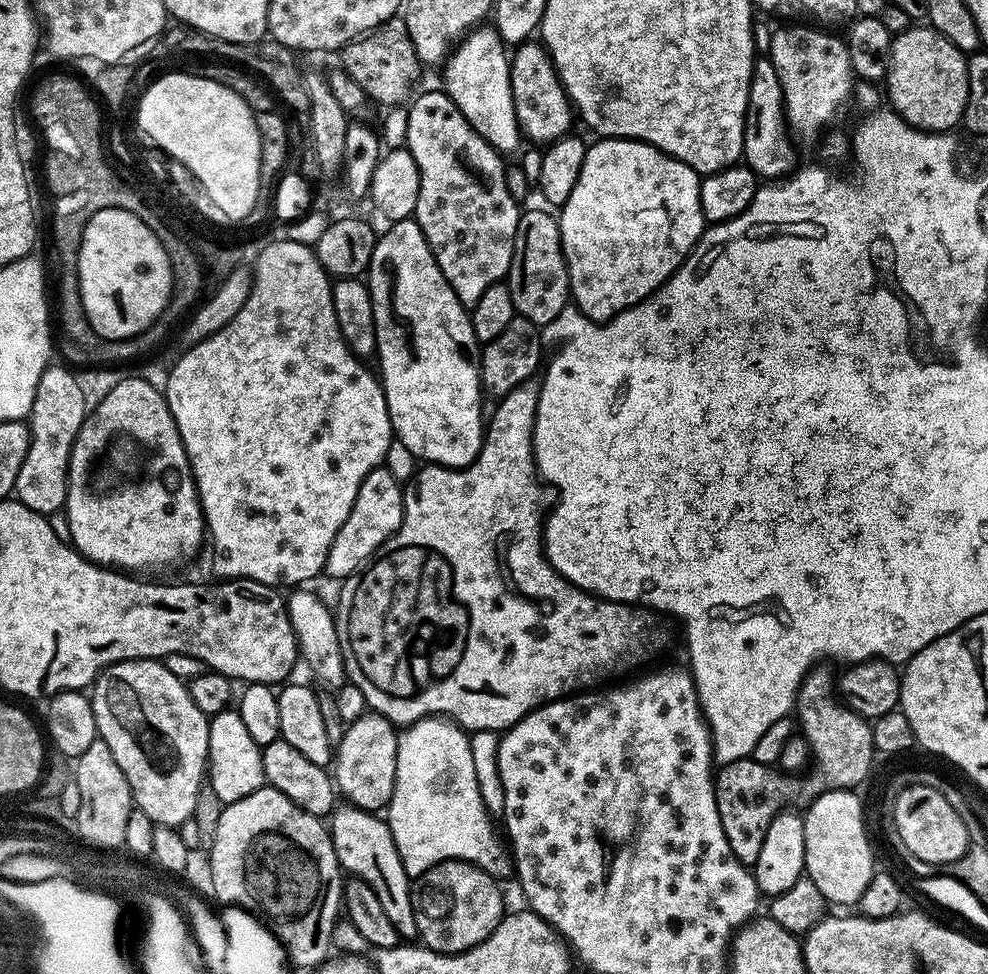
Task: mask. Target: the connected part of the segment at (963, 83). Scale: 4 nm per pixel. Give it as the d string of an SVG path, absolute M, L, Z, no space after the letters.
M913 26L905 32L897 32L892 37L890 50L890 66L886 77L888 84L888 100L891 111L896 112L915 128L924 132L953 131L955 124L959 125L964 118L966 102L968 101L968 62L965 53L957 50L950 41L931 26Z

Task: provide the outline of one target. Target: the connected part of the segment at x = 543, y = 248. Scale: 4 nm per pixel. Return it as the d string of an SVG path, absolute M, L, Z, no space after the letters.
M540 208L521 211L518 234L514 238L514 258L506 277L516 315L524 316L537 326L554 322L554 318L570 304L568 263L560 241L560 222L553 213L551 216L543 212L548 210Z

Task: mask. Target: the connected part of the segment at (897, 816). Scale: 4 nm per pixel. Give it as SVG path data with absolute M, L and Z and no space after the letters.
M914 783L898 794L894 806L894 822L907 849L915 857L937 866L951 866L966 855L969 838L965 822L958 816L942 792L920 783Z

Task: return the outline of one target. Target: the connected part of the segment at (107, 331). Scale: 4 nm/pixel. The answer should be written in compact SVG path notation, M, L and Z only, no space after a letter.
M121 206L109 207L109 208L96 208L83 221L84 232L79 233L80 238L80 256L76 260L76 265L80 271L80 301L84 304L84 313L86 318L90 322L90 326L94 329L99 336L106 338L107 340L130 340L140 335L142 332L146 332L150 325L157 323L161 319L160 316L164 312L164 307L169 307L172 299L172 293L174 291L172 287L172 263L168 261L168 255L166 250L162 246L162 242L158 240L154 234L154 230L150 230L150 226L140 218L136 217L134 213L128 212Z

